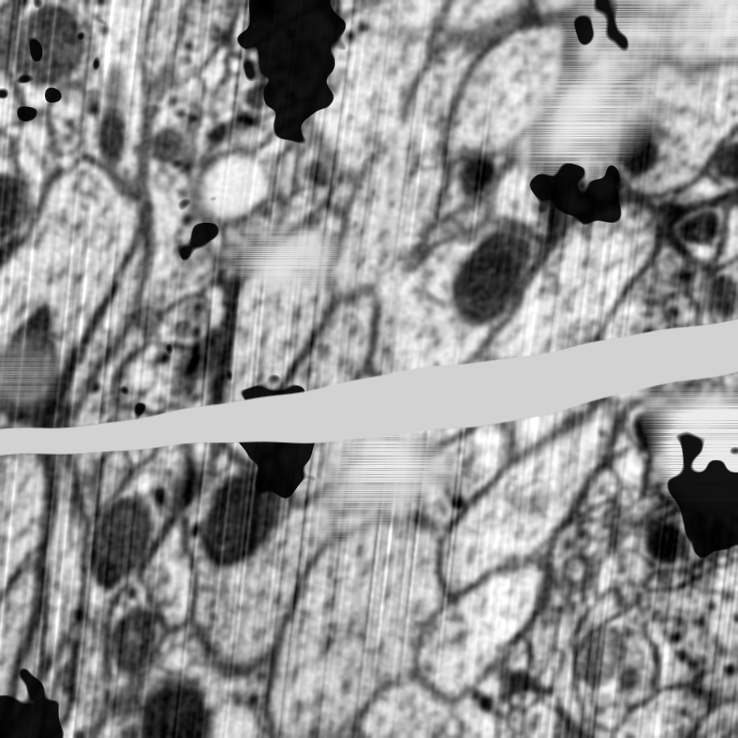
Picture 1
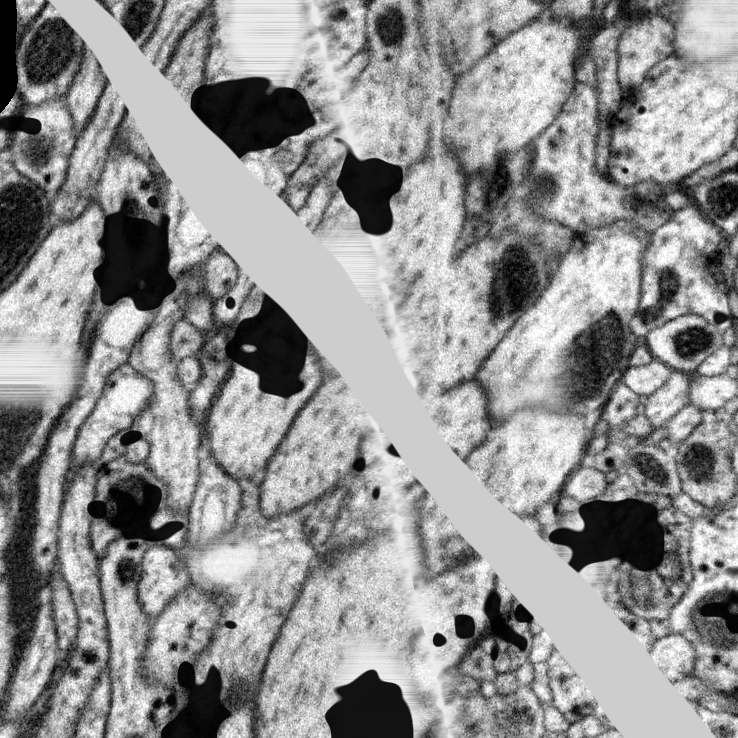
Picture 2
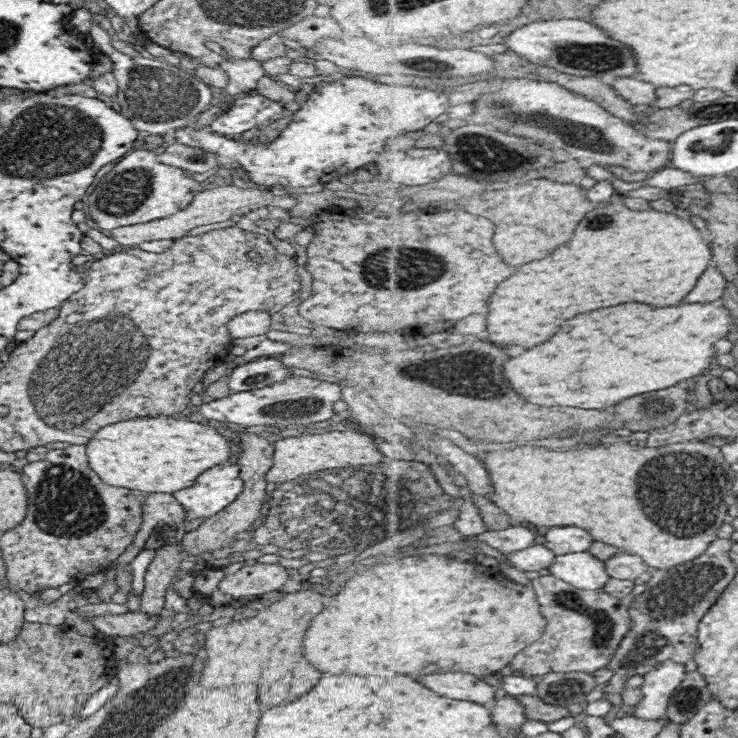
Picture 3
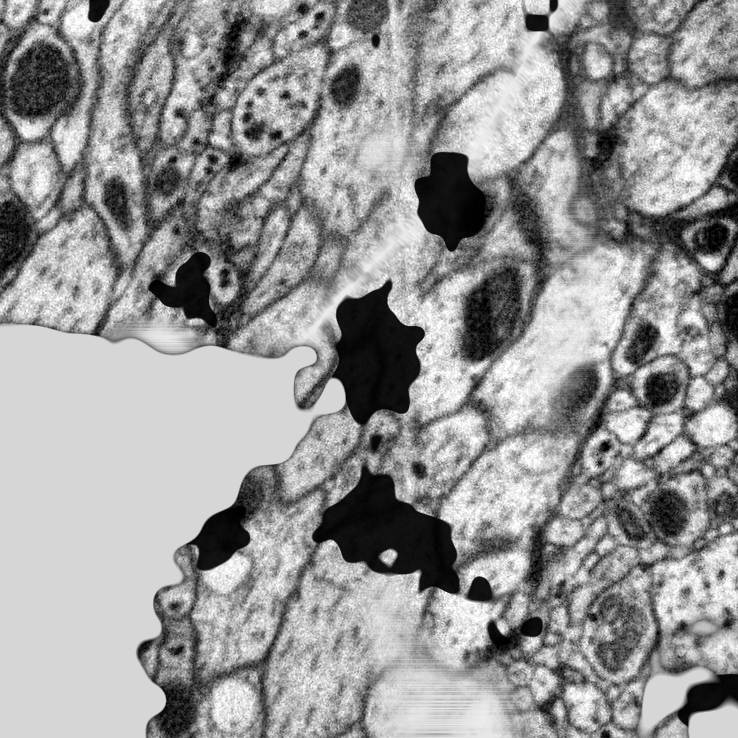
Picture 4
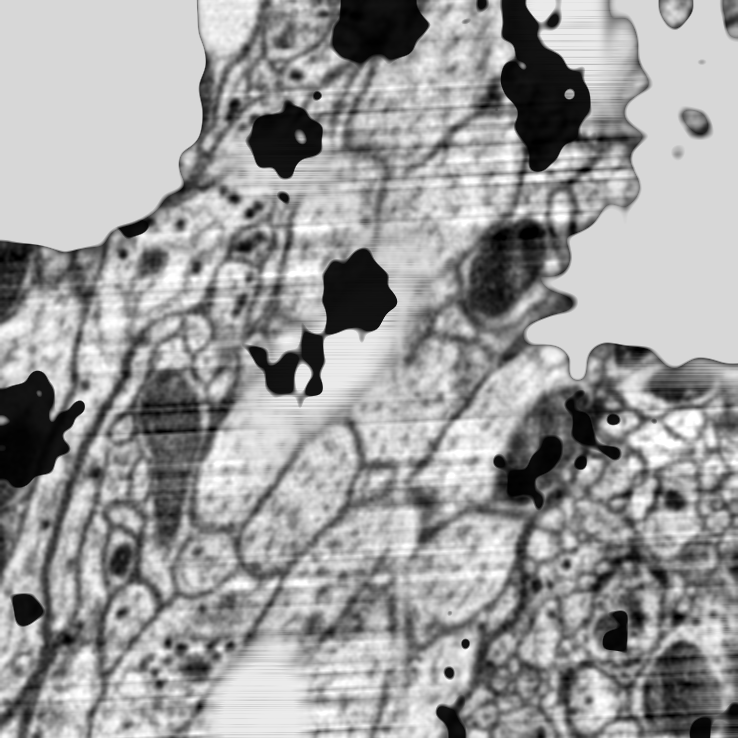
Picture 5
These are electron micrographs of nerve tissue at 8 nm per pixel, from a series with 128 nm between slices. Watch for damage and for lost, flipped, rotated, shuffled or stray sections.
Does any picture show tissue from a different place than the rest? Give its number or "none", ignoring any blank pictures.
3

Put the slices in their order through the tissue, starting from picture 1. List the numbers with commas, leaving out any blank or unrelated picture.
1, 4, 2, 5

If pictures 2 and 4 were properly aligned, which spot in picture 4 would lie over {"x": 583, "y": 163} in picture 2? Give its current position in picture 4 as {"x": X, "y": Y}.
{"x": 562, "y": 206}

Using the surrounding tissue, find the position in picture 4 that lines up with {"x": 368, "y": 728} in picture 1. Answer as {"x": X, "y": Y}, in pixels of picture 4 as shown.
{"x": 371, "y": 692}

